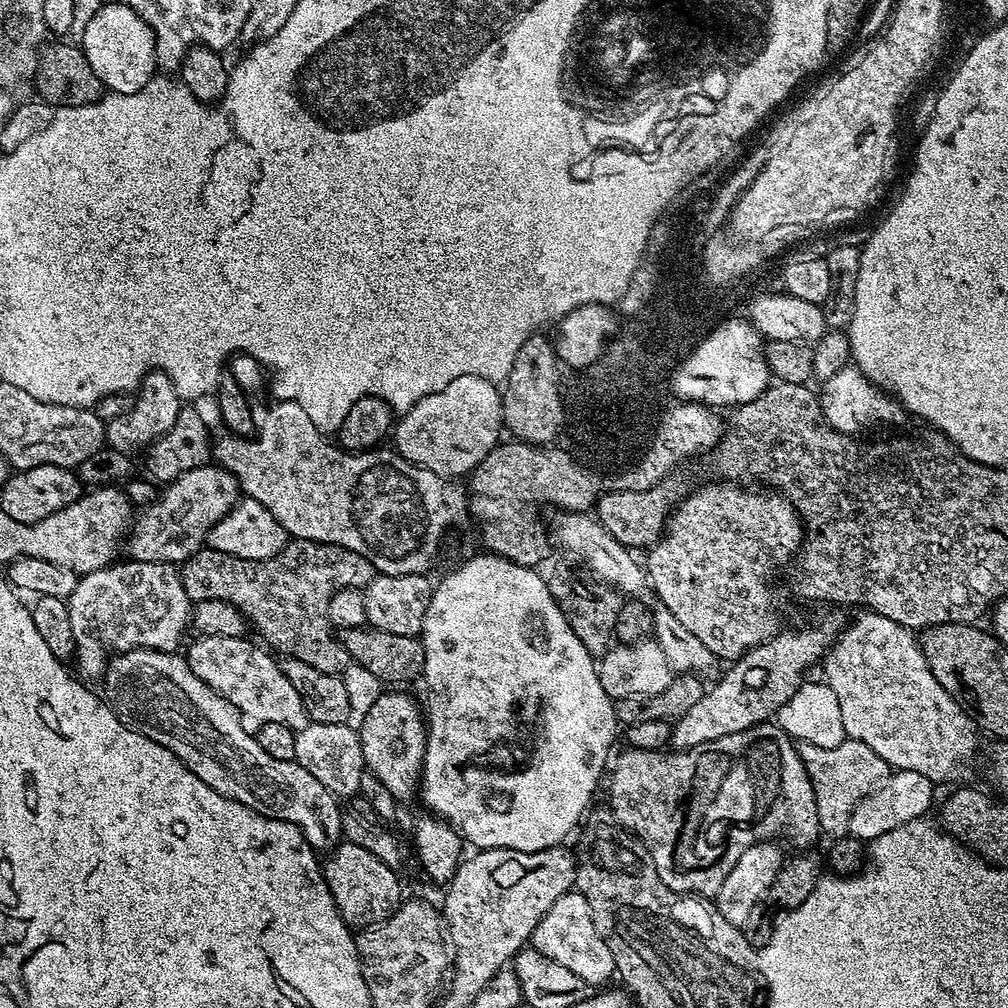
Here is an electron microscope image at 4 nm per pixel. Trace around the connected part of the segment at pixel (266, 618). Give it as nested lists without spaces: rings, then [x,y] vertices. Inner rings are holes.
[[[293,539],[278,554],[274,554],[274,558],[265,560],[238,558],[234,554],[226,554],[222,550],[204,546],[191,558],[185,560],[180,568],[182,586],[189,600],[230,602],[230,606],[237,608],[251,627],[252,624],[256,627],[257,634],[265,640],[263,643],[273,653],[290,660],[306,662],[306,666],[314,666],[314,670],[322,670],[322,674],[335,676],[343,674],[350,661],[346,646],[334,635],[334,629],[328,622],[330,598],[343,588],[363,589],[364,585],[370,583],[373,575],[372,564],[366,562],[362,554],[354,554],[354,550],[346,550],[346,546],[298,539]]]

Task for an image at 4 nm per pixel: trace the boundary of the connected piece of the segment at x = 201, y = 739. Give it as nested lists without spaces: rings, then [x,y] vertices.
[[[129,648],[121,651],[119,654],[107,661],[106,671],[102,677],[104,688],[108,691],[106,695],[107,703],[113,712],[120,717],[122,723],[128,725],[129,728],[140,732],[146,738],[150,738],[154,742],[158,742],[166,750],[170,750],[177,758],[183,762],[186,767],[198,778],[202,778],[202,782],[206,782],[206,786],[210,786],[218,794],[222,794],[226,798],[230,798],[234,802],[242,802],[242,806],[246,806],[250,810],[254,810],[263,816],[269,816],[271,820],[281,820],[282,822],[290,822],[294,826],[300,828],[300,833],[306,838],[309,849],[324,848],[323,850],[331,850],[341,843],[344,836],[344,816],[336,803],[337,797],[333,792],[326,790],[318,782],[318,778],[314,778],[314,774],[310,774],[301,764],[297,764],[295,760],[279,760],[278,758],[270,758],[270,754],[266,754],[266,750],[262,750],[262,746],[258,746],[255,735],[244,726],[244,717],[240,712],[228,701],[224,696],[215,692],[211,686],[202,678],[198,678],[198,674],[194,674],[194,670],[188,665],[187,659],[183,655],[177,654],[175,651],[160,652],[158,649],[152,648]]]

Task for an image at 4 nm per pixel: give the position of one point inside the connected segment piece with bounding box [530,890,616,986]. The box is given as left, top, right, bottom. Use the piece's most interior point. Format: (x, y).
(566, 933)

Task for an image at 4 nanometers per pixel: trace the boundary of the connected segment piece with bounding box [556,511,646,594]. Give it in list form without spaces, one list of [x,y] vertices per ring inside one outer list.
[[[561,511],[560,517],[556,520],[556,540],[575,558],[589,573],[593,572],[597,581],[603,582],[609,588],[616,589],[621,594],[627,592],[636,592],[640,587],[645,587],[646,572],[640,564],[635,560],[633,553],[618,542],[617,538],[611,536],[606,531],[595,515],[585,512]]]

